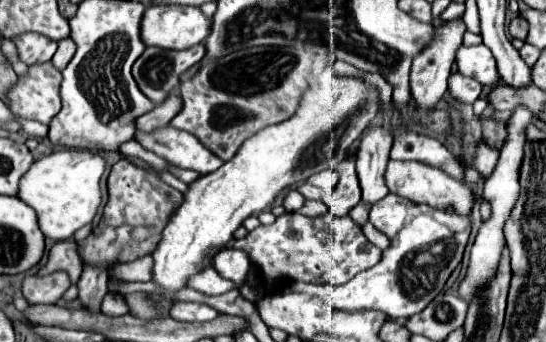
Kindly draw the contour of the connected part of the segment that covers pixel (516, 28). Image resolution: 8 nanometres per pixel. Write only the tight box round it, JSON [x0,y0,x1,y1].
[509,17,529,39]

